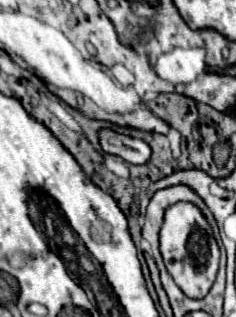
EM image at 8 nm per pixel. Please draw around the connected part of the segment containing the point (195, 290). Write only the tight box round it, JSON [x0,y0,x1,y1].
[160,202,220,298]

